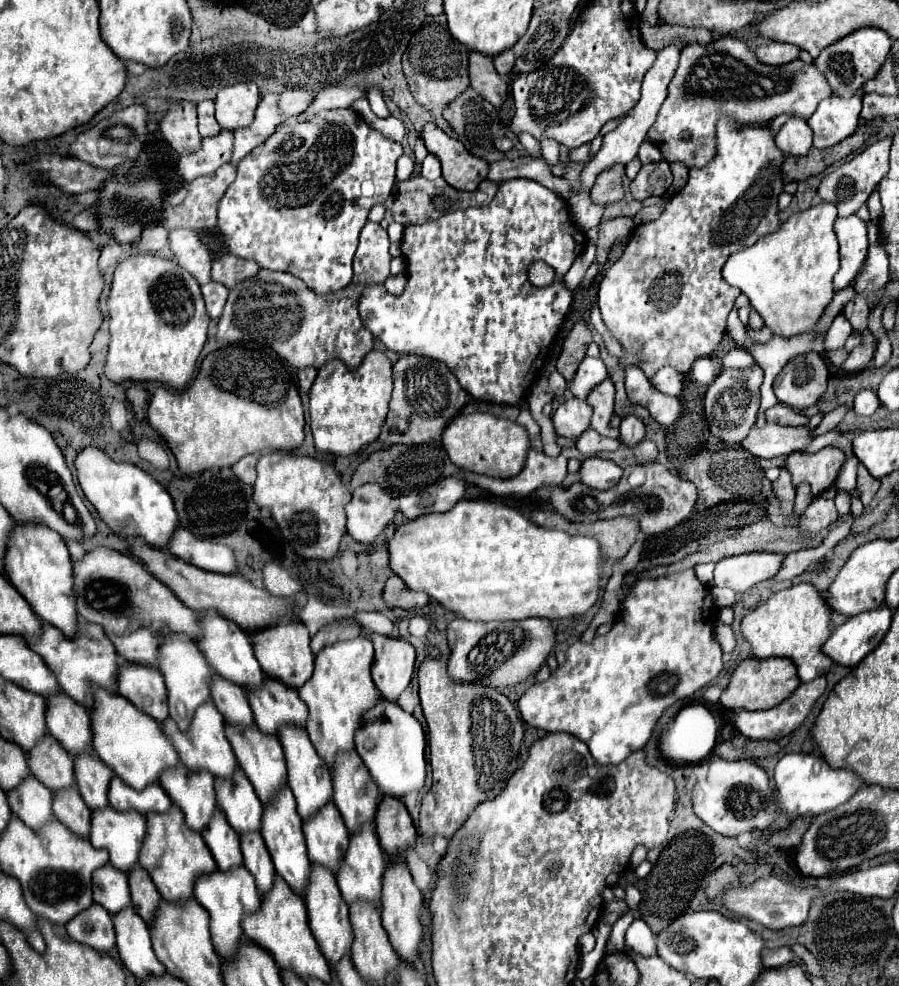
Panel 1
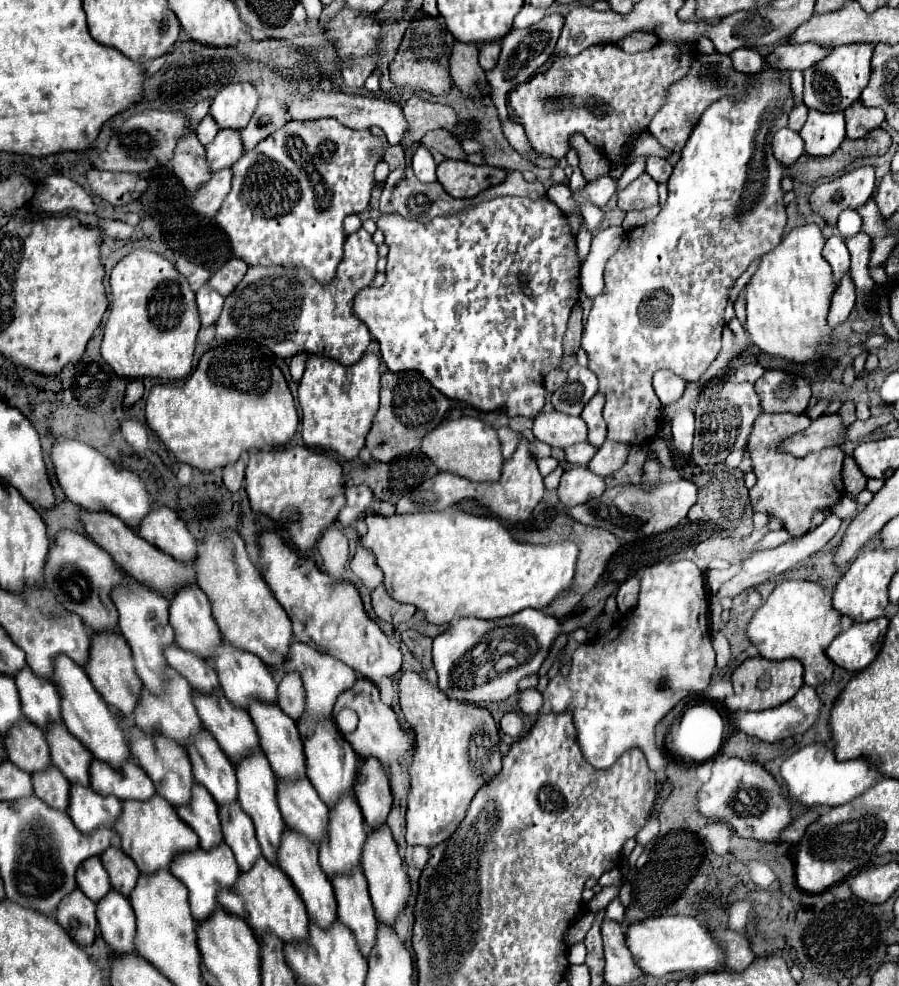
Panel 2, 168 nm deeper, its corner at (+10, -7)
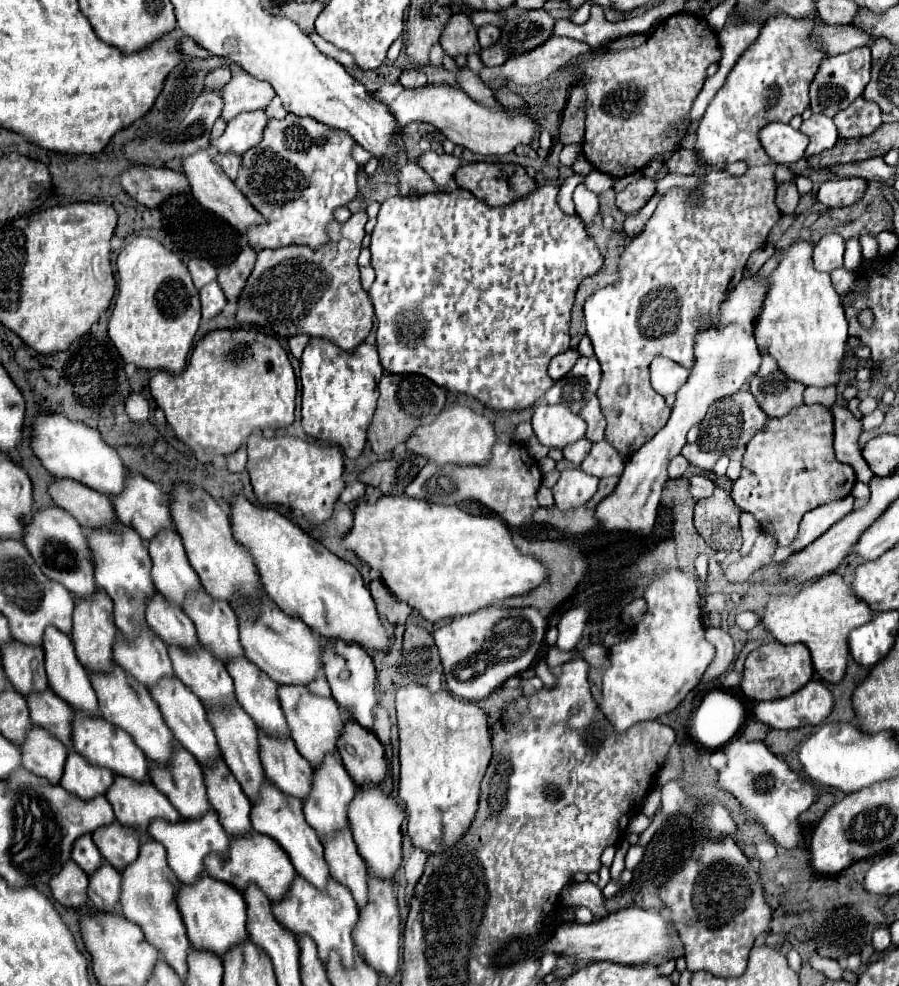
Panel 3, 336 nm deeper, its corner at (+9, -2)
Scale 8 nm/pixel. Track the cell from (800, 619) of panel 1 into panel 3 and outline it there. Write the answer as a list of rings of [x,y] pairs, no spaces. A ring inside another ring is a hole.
[[[830,572],[820,576],[816,582],[802,588],[794,596],[784,594],[770,598],[762,622],[778,642],[806,644],[812,654],[814,670],[820,674],[820,678],[826,682],[840,682],[846,674],[846,666],[850,658],[848,636],[854,628],[870,622],[874,614],[876,612],[872,608],[866,608],[866,604],[862,604],[858,596],[850,592],[850,584],[846,584],[840,574]]]

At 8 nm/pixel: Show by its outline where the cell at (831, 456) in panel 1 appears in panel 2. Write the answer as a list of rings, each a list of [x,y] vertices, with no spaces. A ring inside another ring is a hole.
[[[761,413],[749,437],[749,455],[753,459],[753,471],[757,475],[755,487],[749,491],[751,505],[755,511],[779,517],[785,523],[785,529],[795,535],[809,529],[815,511],[835,505],[845,495],[845,487],[841,481],[843,451],[839,447],[824,448],[802,458],[785,455],[777,449],[777,443],[793,433],[807,429],[809,423],[811,419],[805,413]]]

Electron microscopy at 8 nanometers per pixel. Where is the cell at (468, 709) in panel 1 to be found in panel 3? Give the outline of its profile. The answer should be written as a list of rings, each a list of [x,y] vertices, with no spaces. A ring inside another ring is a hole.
[[[406,684],[396,692],[400,730],[400,800],[406,804],[412,844],[426,854],[452,848],[468,832],[480,798],[480,782],[492,756],[486,714],[474,702],[446,690],[432,694],[424,686]]]

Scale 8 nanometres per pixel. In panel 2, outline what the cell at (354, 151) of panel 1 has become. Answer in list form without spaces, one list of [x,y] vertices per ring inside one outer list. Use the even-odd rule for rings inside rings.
[[[335,119],[289,121],[255,149],[243,153],[231,167],[233,187],[215,215],[215,221],[229,235],[235,257],[243,259],[247,265],[293,265],[309,271],[321,285],[331,285],[347,237],[343,219],[369,207],[371,191],[375,187],[373,171],[383,155],[385,141],[369,129],[355,131]]]

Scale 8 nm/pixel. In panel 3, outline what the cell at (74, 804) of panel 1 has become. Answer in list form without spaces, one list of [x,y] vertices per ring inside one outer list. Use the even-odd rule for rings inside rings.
[[[34,724],[20,752],[22,752],[22,766],[26,770],[42,778],[48,778],[52,784],[60,782],[66,762],[66,748],[62,748],[62,744],[58,744],[58,740],[50,736],[50,732],[42,732],[42,728]]]

